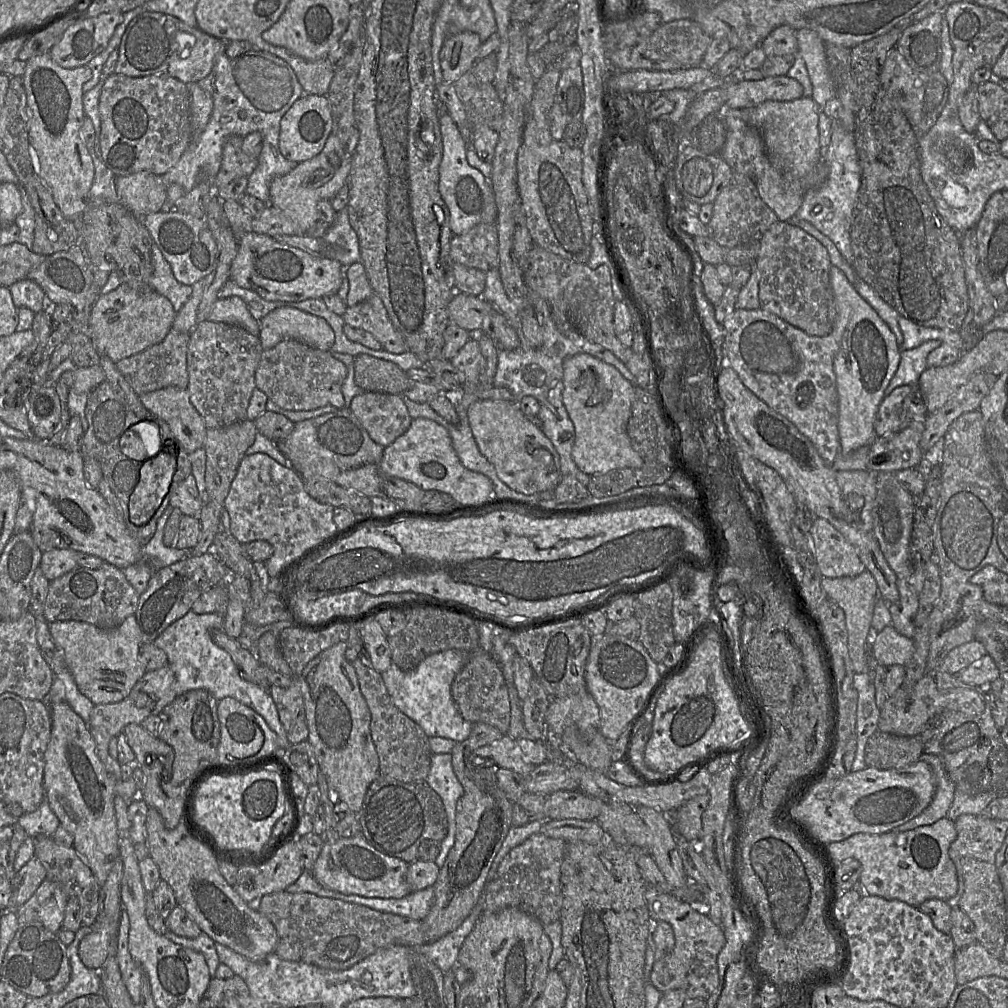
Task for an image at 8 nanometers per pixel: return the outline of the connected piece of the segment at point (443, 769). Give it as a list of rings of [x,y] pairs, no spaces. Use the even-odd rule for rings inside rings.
[[[451,753],[432,754],[431,768],[425,781],[439,795],[447,814],[448,832],[440,843],[440,852],[434,861],[441,868],[445,862],[443,858],[446,858],[443,856],[455,843],[456,804],[464,794],[453,770]]]

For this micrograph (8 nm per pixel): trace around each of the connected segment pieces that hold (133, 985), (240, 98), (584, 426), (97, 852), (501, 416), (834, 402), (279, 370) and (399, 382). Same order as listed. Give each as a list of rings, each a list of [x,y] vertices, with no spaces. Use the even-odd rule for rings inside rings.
[[[125,908],[120,914],[116,958],[122,980],[134,1005],[140,1004],[143,970],[135,963],[128,949],[129,916]]]
[[[250,50],[238,57],[235,58],[229,58],[225,52],[223,53],[218,53],[218,55],[215,57],[214,60],[214,64],[212,67],[211,72],[209,73],[209,75],[200,80],[198,82],[199,86],[204,89],[205,91],[209,92],[210,95],[212,96],[213,99],[213,110],[211,113],[211,117],[210,120],[208,122],[208,124],[206,125],[204,131],[201,133],[201,135],[199,136],[199,138],[195,139],[191,145],[189,146],[189,148],[186,150],[186,152],[182,155],[181,159],[178,161],[178,163],[166,174],[164,174],[163,176],[161,176],[162,181],[164,182],[164,184],[166,186],[169,186],[171,184],[179,184],[181,185],[186,192],[189,192],[193,189],[193,187],[202,179],[207,179],[210,180],[214,186],[214,181],[216,176],[219,173],[220,167],[221,167],[221,161],[222,161],[222,149],[223,149],[223,145],[226,141],[226,139],[230,136],[233,135],[237,135],[237,136],[241,136],[243,138],[245,138],[247,135],[254,133],[254,132],[258,132],[261,134],[262,136],[262,150],[260,155],[258,156],[258,165],[255,168],[255,170],[253,171],[253,173],[248,177],[248,184],[247,184],[247,188],[246,188],[246,192],[260,200],[262,200],[265,203],[269,203],[270,200],[270,184],[273,181],[273,179],[275,179],[276,177],[279,176],[283,176],[287,173],[289,173],[291,170],[293,170],[298,163],[290,161],[288,159],[286,159],[280,152],[280,148],[279,148],[279,134],[280,134],[280,122],[282,117],[285,115],[285,113],[291,108],[291,106],[298,100],[300,99],[304,94],[304,90],[302,88],[302,86],[300,85],[296,74],[294,72],[294,70],[291,68],[291,66],[284,61],[283,59],[272,55],[269,52],[263,52],[260,50]]]
[[[588,353],[564,360],[563,382],[563,403],[575,428],[572,459],[576,466],[590,476],[621,468],[641,468],[643,460],[633,449],[627,433],[634,385],[613,365]]]
[[[60,702],[48,705],[51,735],[44,754],[44,793],[60,825],[73,835],[73,848],[102,886],[114,862],[120,857],[114,797],[119,795],[130,802],[139,796],[139,792],[133,776],[116,781],[108,774],[97,755],[89,724],[69,704]]]
[[[478,400],[467,409],[473,437],[479,451],[495,467],[499,478],[511,489],[525,495],[554,490],[562,479],[560,458],[539,425],[525,416],[518,403]]]
[[[761,308],[735,309],[722,323],[725,335],[722,353],[726,365],[732,367],[743,384],[772,409],[789,419],[814,445],[819,455],[832,465],[840,452],[838,433],[838,394],[834,358],[839,344],[830,333],[811,336],[803,330]]]
[[[287,338],[273,348],[263,350],[255,372],[256,388],[263,391],[276,405],[291,411],[308,411],[332,405],[344,407],[341,386],[347,367],[329,351],[322,351],[299,340]]]
[[[358,354],[354,357],[354,381],[365,392],[402,395],[407,388],[408,376],[391,361]]]

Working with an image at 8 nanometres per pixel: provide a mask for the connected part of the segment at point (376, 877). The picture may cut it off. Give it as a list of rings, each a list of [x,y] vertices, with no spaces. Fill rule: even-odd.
[[[361,829],[354,837],[325,841],[311,872],[323,887],[342,894],[367,898],[403,898],[412,892],[405,881],[408,865],[402,859],[376,850],[364,838]]]

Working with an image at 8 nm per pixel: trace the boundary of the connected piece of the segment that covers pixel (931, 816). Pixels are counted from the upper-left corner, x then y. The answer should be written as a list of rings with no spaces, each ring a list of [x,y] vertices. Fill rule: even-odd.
[[[923,753],[919,759],[926,762],[932,769],[935,793],[929,806],[918,816],[894,828],[892,831],[908,831],[921,826],[934,824],[947,818],[955,794],[955,784],[949,778],[942,761],[935,755]]]

